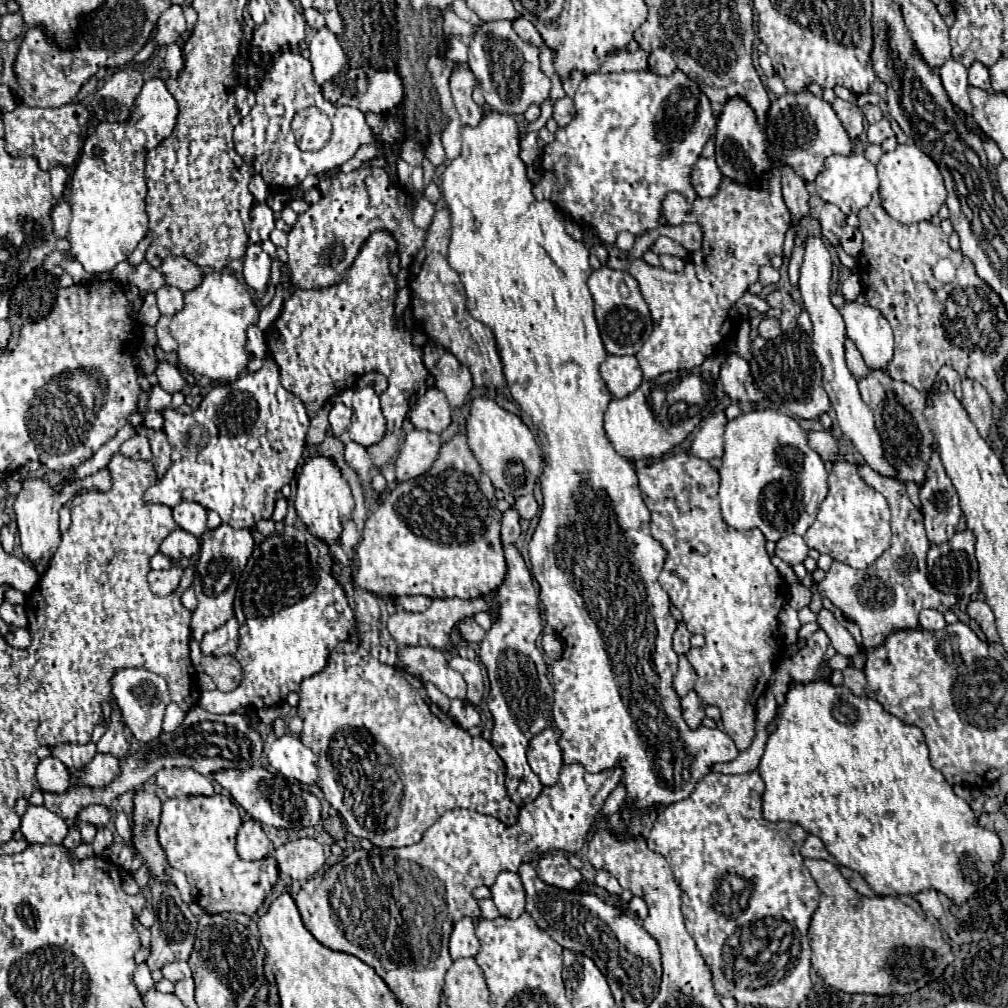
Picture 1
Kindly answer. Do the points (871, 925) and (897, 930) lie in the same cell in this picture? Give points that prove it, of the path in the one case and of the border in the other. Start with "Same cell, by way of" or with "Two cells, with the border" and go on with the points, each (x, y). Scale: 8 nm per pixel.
Same cell, by way of (884, 930)

